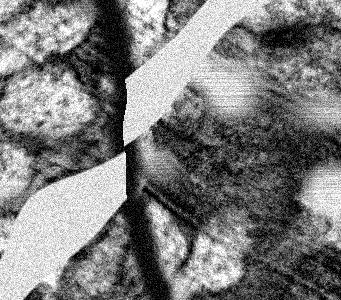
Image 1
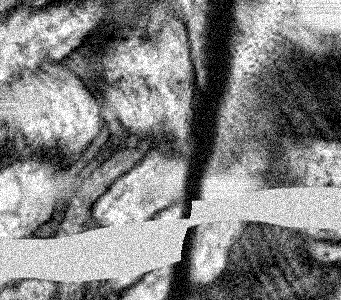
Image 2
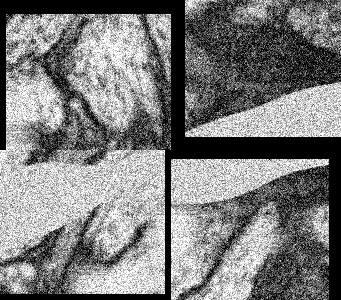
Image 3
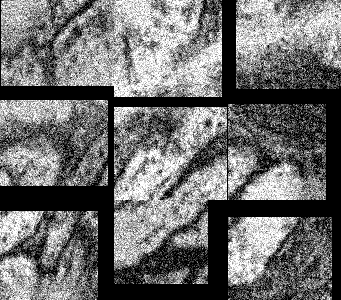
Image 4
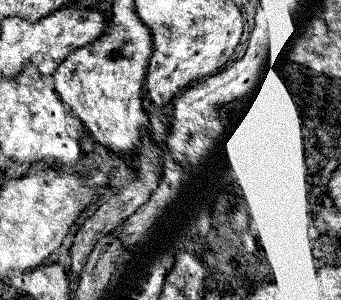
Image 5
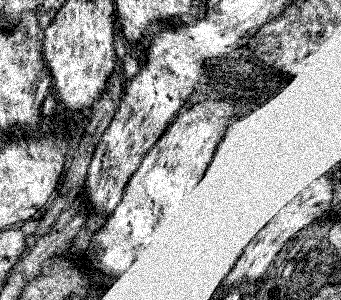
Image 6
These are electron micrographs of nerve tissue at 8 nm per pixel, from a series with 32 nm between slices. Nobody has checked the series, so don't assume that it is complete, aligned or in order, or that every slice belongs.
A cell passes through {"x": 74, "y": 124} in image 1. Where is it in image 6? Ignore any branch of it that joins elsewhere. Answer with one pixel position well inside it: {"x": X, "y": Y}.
{"x": 2, "y": 80}

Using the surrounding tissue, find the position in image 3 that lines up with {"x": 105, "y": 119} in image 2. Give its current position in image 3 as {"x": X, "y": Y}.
{"x": 73, "y": 111}

